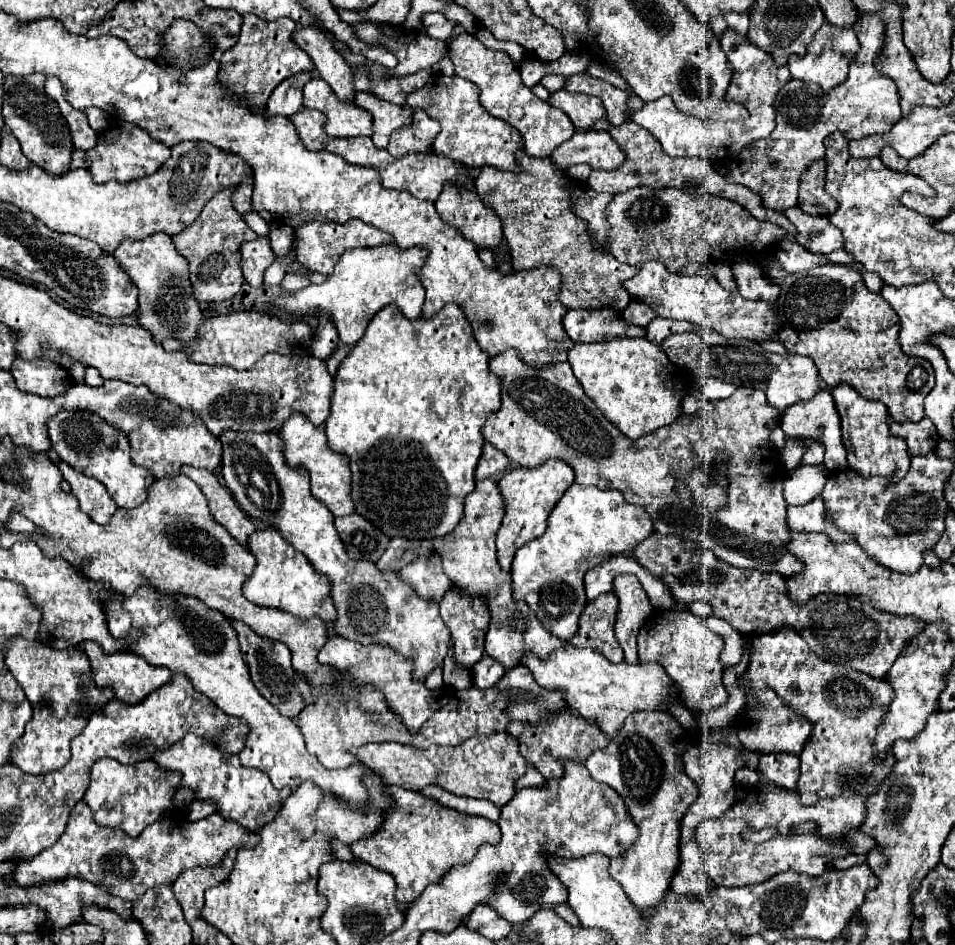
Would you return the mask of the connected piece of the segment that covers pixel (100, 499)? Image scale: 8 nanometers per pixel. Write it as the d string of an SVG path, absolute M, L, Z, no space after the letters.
M58 462L60 472L64 476L64 480L70 484L70 492L78 498L80 510L84 514L88 514L96 524L108 524L112 514L116 512L116 502L110 498L108 490L104 488L102 482L92 480L76 470L72 470L70 466L66 466L64 462Z

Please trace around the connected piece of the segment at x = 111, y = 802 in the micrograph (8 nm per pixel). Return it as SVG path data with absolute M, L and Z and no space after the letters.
M112 758L96 760L90 772L90 786L84 794L86 804L94 812L94 820L100 826L122 828L130 836L138 836L148 824L161 819L173 809L172 796L178 788L178 774L170 774L158 768L152 760L134 764L120 764Z

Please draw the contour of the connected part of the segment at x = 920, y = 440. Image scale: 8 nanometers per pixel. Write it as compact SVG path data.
M926 416L920 422L904 422L904 424L892 422L890 432L898 438L904 438L908 444L908 452L914 456L932 452L938 442L938 432L934 430L934 424Z

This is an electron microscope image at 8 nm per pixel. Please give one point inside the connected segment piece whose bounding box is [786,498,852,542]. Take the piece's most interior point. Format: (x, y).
(810, 518)

